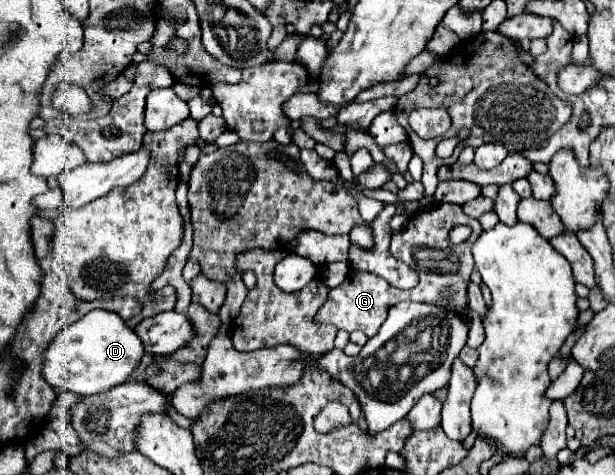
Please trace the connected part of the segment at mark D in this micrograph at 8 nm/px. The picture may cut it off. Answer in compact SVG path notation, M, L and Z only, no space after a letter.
M91 310L75 326L63 330L45 352L43 378L59 392L69 390L79 396L107 392L129 380L143 358L143 342L127 322L111 310Z

